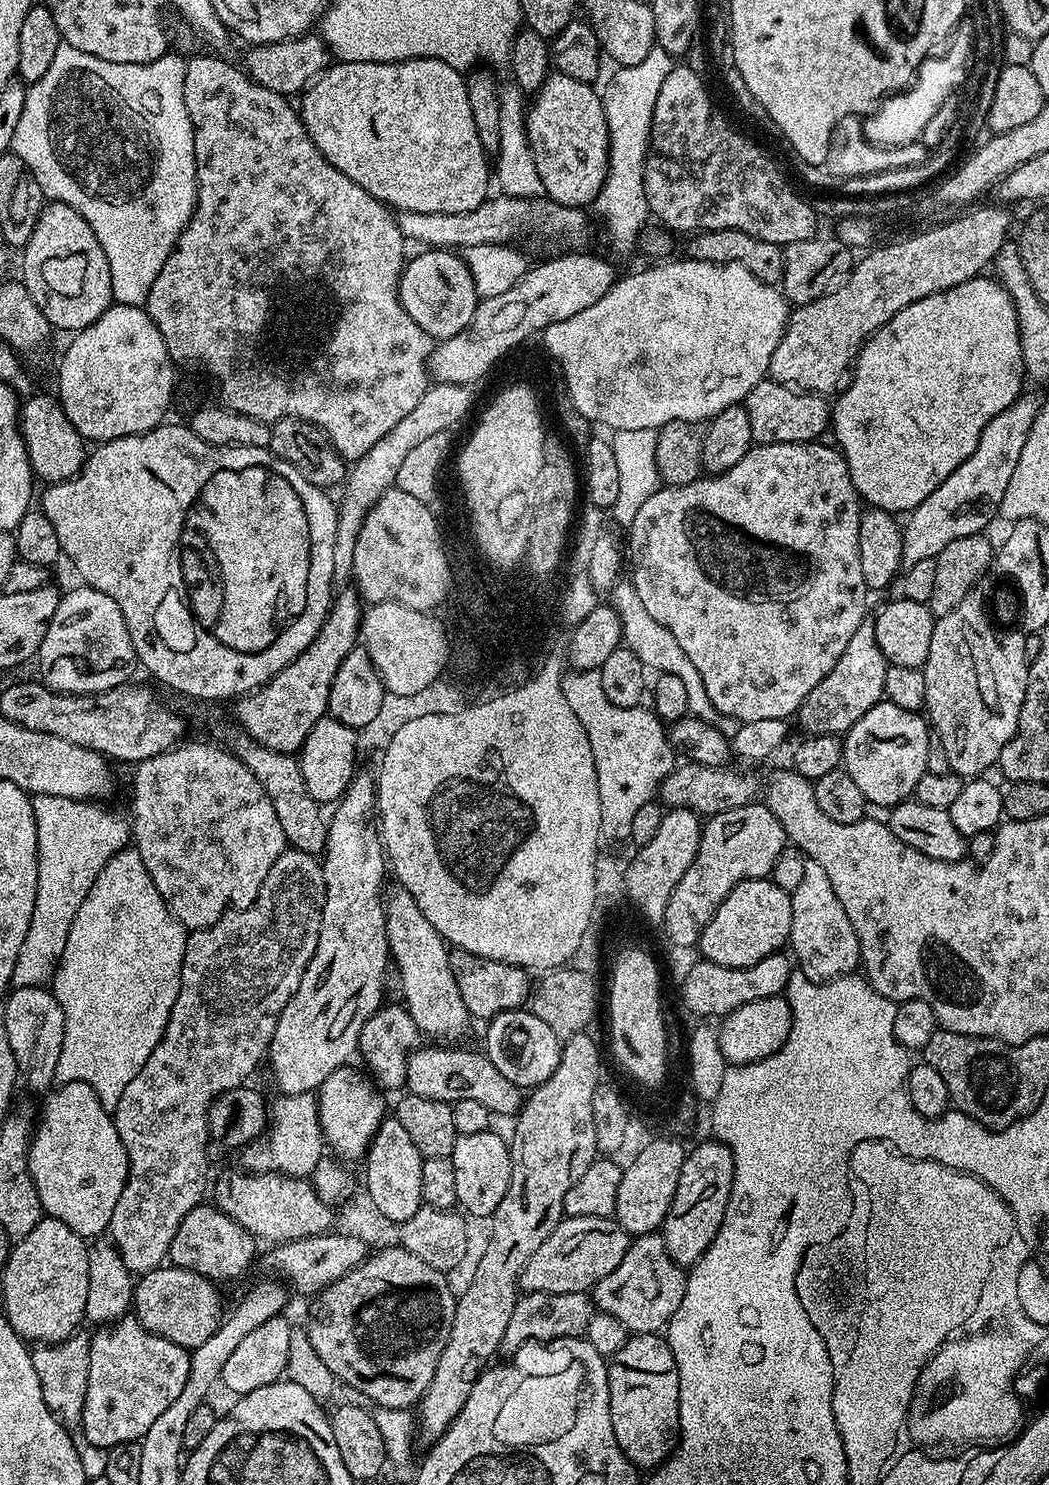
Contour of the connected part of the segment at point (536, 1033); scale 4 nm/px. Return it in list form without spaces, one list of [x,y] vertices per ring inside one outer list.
[[[531,1010],[503,1012],[487,1021],[488,1033],[484,1036],[483,1047],[488,1061],[499,1070],[505,1078],[510,1078],[522,1090],[531,1090],[546,1082],[560,1065],[561,1037],[556,1035],[542,1018],[535,1016]]]

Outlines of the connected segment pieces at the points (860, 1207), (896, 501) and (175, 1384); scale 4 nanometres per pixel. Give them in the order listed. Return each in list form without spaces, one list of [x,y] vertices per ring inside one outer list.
[[[863,1140],[854,1146],[848,1156],[848,1178],[852,1213],[847,1213],[844,1228],[837,1236],[806,1250],[800,1269],[796,1272],[796,1293],[802,1302],[802,1310],[806,1310],[830,1354],[832,1373],[836,1379],[832,1391],[834,1418],[876,1416],[876,1412],[884,1412],[884,1400],[892,1400],[892,1408],[906,1414],[912,1408],[912,1400],[908,1397],[912,1381],[920,1377],[920,1372],[928,1364],[926,1358],[931,1348],[944,1343],[944,1332],[956,1327],[964,1316],[968,1316],[968,1312],[972,1312],[972,1304],[976,1304],[976,1296],[980,1296],[980,1276],[988,1272],[992,1258],[1003,1258],[1011,1252],[1018,1254],[1029,1247],[1018,1230],[1011,1206],[997,1192],[988,1192],[984,1184],[976,1184],[976,1180],[968,1180],[968,1176],[956,1176],[956,1172],[944,1172],[944,1168],[932,1168],[932,1164],[908,1164],[908,1160],[896,1160],[896,1156],[888,1156],[880,1144]]]
[[[981,274],[974,280],[968,280],[965,284],[959,284],[953,288],[947,288],[941,292],[930,294],[918,302],[910,302],[890,322],[886,322],[875,332],[871,338],[860,348],[860,354],[854,361],[854,371],[847,381],[846,387],[835,397],[836,405],[830,408],[830,432],[836,435],[835,443],[842,453],[844,460],[850,470],[852,485],[860,494],[861,501],[867,502],[873,508],[881,508],[884,512],[893,514],[908,514],[913,508],[932,494],[938,486],[958,470],[960,466],[973,454],[978,446],[979,436],[983,428],[995,415],[1006,410],[1011,403],[1021,395],[1020,379],[1025,379],[1024,359],[1022,358],[1022,346],[1020,345],[1020,331],[1018,330],[1018,318],[1016,307],[1012,305],[1010,294],[1004,285],[995,279],[987,280],[987,275]]]
[[[128,1314],[111,1326],[100,1326],[91,1333],[88,1341],[90,1350],[90,1378],[86,1382],[86,1406],[82,1410],[82,1434],[94,1446],[110,1449],[119,1444],[131,1444],[143,1440],[146,1430],[182,1394],[182,1386],[190,1378],[189,1349],[178,1346],[140,1325],[135,1315]]]

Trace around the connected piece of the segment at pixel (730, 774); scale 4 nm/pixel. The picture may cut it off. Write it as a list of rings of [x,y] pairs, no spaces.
[[[684,762],[673,768],[671,774],[660,783],[658,796],[669,809],[689,808],[701,818],[711,818],[720,812],[753,803],[761,788],[762,784],[759,784],[750,773],[735,772],[732,766],[711,768],[705,764]]]

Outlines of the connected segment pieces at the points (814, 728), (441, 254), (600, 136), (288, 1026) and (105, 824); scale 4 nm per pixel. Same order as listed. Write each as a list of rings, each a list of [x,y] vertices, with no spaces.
[[[865,618],[862,626],[850,638],[842,658],[838,658],[838,666],[810,690],[810,694],[802,702],[798,713],[798,721],[805,728],[808,736],[834,736],[846,734],[866,714],[866,710],[884,700],[884,683],[888,659],[882,654],[876,637],[876,626],[871,619]]]
[[[424,250],[421,256],[407,261],[398,281],[400,305],[430,334],[433,341],[449,340],[474,318],[478,303],[476,283],[468,265],[455,251]]]
[[[552,74],[535,92],[536,101],[526,108],[524,131],[534,154],[538,178],[542,178],[544,196],[564,207],[584,210],[595,205],[608,176],[608,123],[604,101],[596,90],[586,82]]]
[[[357,774],[352,777],[352,785],[344,791],[342,799],[335,805],[336,813],[331,813],[330,823],[328,825],[328,847],[325,848],[322,857],[324,866],[324,909],[322,910],[322,926],[318,934],[318,946],[314,958],[310,958],[307,968],[302,974],[302,982],[298,986],[298,990],[294,994],[294,998],[290,998],[290,1002],[286,1002],[286,1010],[282,1010],[282,1014],[276,1023],[274,1030],[274,1038],[268,1047],[268,1055],[266,1064],[272,1067],[272,1080],[280,1087],[279,1091],[286,1096],[294,1094],[302,1094],[303,1092],[315,1093],[322,1086],[322,1082],[326,1082],[326,1078],[330,1078],[330,1074],[334,1074],[334,1070],[345,1067],[349,1063],[348,1060],[353,1055],[357,1055],[360,1046],[360,1031],[362,1026],[366,1026],[368,1019],[381,1007],[382,1001],[386,996],[386,973],[390,967],[390,953],[388,950],[388,935],[386,934],[386,918],[384,917],[385,897],[380,896],[380,887],[384,884],[384,870],[386,874],[386,853],[382,847],[382,840],[379,835],[368,825],[368,815],[373,815],[374,805],[378,800],[378,784],[375,779],[372,780],[363,774]]]
[[[36,796],[32,800],[38,834],[38,894],[30,930],[22,942],[20,956],[14,966],[12,988],[38,988],[47,985],[56,975],[74,914],[82,906],[94,878],[106,862],[130,840],[130,828],[120,816],[107,812],[104,806],[86,800],[57,796]]]

